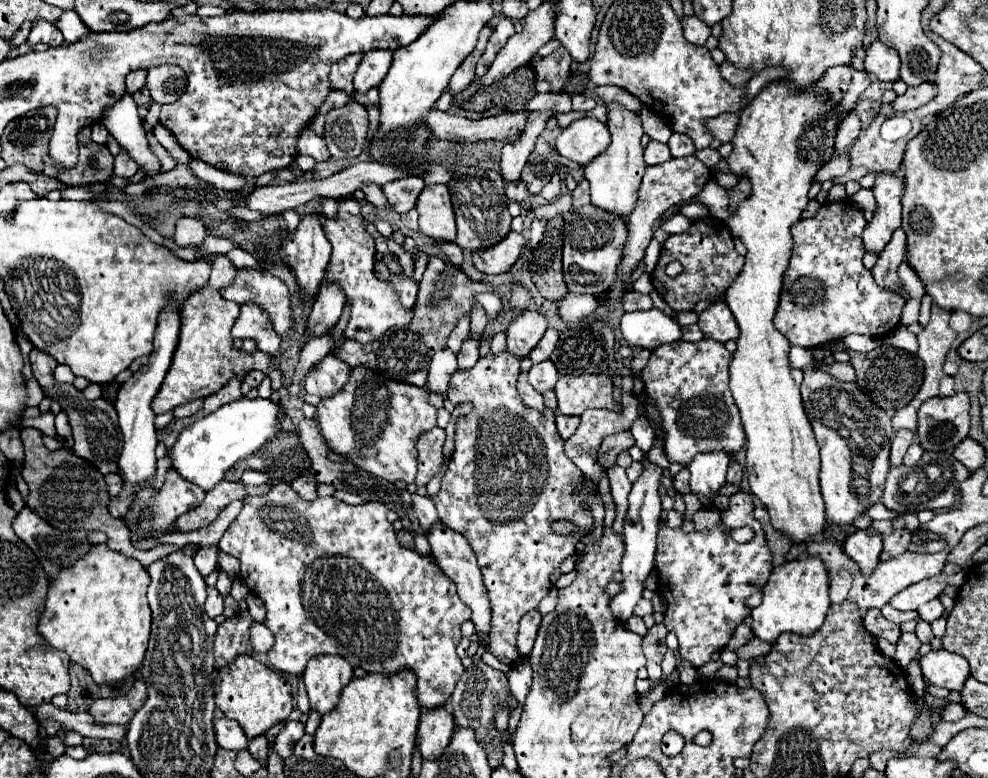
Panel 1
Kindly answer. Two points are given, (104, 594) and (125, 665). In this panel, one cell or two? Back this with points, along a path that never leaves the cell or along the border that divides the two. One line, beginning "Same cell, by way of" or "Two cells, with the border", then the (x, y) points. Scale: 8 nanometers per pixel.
Same cell, by way of (92, 628)

